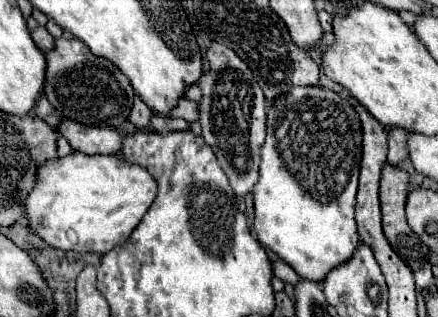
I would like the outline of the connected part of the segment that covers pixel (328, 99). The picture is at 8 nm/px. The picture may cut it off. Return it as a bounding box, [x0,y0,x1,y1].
[252,85,362,281]

